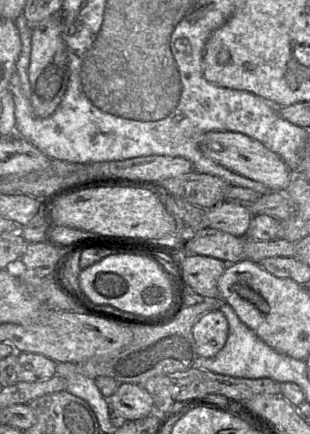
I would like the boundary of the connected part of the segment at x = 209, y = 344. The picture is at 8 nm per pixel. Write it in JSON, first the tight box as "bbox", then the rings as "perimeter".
{"bbox":[192,310,228,357],"perimeter":[[[212,310],[201,316],[192,328],[198,357],[215,356],[224,347],[228,333],[227,318],[220,310]]]}

